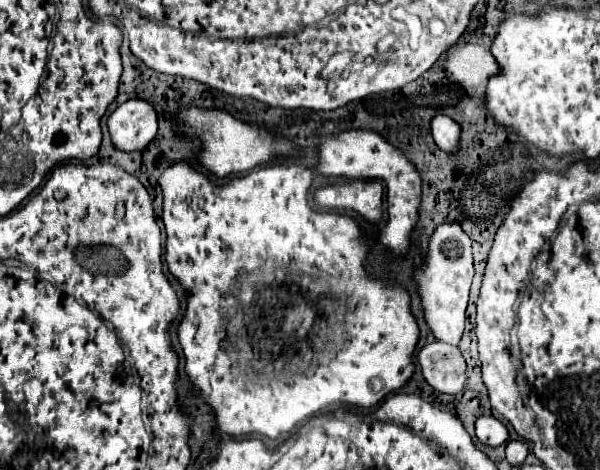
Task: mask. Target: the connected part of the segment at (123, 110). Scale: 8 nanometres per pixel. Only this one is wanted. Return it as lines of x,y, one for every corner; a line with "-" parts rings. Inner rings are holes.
140,98
120,104
108,118
108,130
116,148
124,152
144,150
156,136
158,114

